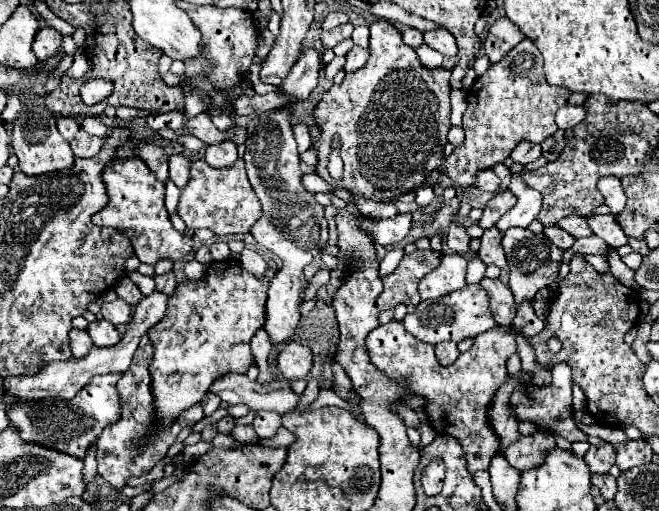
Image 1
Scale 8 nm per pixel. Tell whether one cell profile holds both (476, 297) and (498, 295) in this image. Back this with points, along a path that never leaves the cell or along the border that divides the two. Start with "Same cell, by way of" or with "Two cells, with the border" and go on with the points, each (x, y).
Two cells, with the border (479, 283), (483, 287), (483, 290), (485, 290), (485, 292), (487, 292), (488, 294), (491, 312), (493, 318), (495, 319), (496, 325)

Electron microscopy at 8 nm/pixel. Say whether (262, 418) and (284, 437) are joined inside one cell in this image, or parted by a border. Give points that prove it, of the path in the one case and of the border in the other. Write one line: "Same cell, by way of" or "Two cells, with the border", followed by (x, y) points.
Two cells, with the border (259, 440), (272, 438), (273, 436), (275, 436), (275, 434), (278, 432), (282, 425)

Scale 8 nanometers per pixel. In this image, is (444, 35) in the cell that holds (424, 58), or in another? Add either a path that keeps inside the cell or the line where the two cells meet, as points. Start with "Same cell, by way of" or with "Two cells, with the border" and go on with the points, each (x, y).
Two cells, with the border (424, 43), (427, 44), (427, 46), (433, 48), (433, 50), (440, 52), (445, 58)

